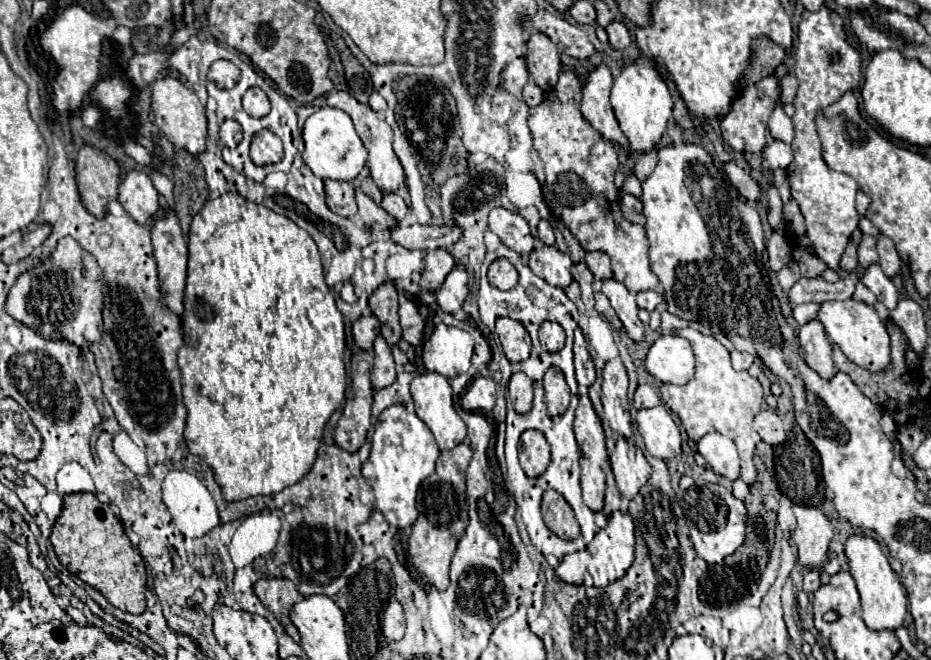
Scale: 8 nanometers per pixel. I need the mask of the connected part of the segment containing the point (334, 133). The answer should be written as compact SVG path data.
M326 105L326 107L320 107L314 115L310 115L304 123L304 143L306 143L306 149L302 153L304 163L320 179L352 181L364 169L366 149L354 129L350 115L340 109Z

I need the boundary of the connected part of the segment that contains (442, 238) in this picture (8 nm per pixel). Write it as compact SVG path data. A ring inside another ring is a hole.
M398 225L392 229L392 241L406 249L438 249L450 247L462 237L462 229L456 225Z

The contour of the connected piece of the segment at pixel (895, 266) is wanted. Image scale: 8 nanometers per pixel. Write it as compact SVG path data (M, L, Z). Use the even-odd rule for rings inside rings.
M878 235L876 237L876 251L880 255L880 267L882 271L888 275L888 277L894 277L900 273L900 267L902 267L902 261L900 261L900 255L892 243L892 239L888 239L886 235Z

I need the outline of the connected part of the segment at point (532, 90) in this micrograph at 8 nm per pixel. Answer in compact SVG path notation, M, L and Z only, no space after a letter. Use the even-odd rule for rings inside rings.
M528 81L526 83L526 87L524 87L524 103L528 105L528 107L536 107L536 105L540 105L542 103L542 89L534 83L534 81Z

